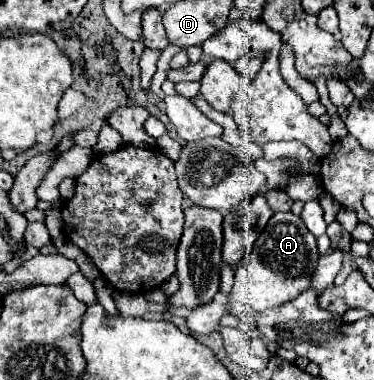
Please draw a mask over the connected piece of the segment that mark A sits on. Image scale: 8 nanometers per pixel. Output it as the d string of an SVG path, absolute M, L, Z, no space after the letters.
M275 213L255 245L247 251L243 261L235 271L233 291L239 299L251 305L255 311L263 313L267 309L281 307L283 303L295 299L311 285L311 271L315 271L315 259L319 259L317 237L307 231L301 217L295 213Z

